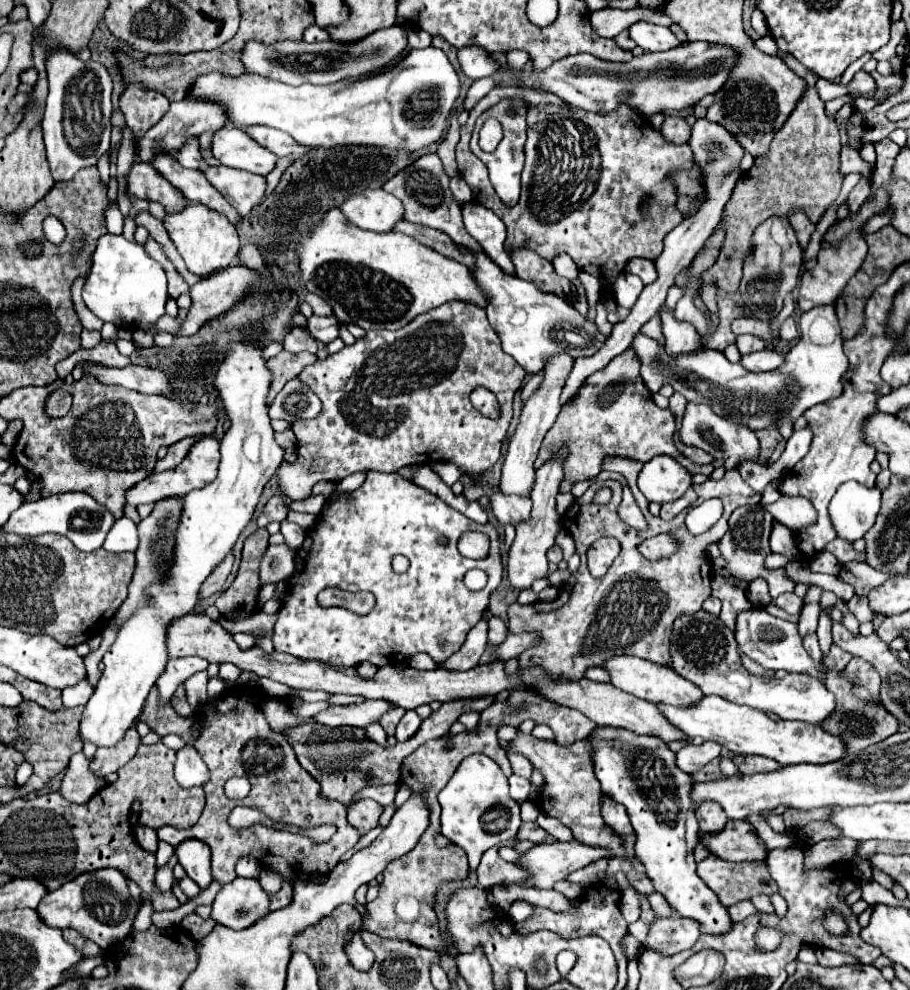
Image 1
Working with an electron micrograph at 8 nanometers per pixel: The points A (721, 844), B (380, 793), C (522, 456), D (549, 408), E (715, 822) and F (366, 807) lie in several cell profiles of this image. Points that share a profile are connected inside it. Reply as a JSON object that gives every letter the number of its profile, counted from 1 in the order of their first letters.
{"A":1,"B":2,"C":3,"D":3,"E":4,"F":5}

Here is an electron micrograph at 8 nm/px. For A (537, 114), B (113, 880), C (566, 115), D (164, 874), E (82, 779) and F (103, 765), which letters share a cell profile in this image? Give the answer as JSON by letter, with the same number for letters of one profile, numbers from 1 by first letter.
{"A":1,"B":2,"C":1,"D":3,"E":4,"F":5}

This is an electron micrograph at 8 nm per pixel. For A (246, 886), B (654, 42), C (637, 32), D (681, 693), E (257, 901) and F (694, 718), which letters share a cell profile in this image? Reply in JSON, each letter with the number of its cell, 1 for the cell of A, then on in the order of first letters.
{"A":1,"B":2,"C":2,"D":3,"E":1,"F":4}

